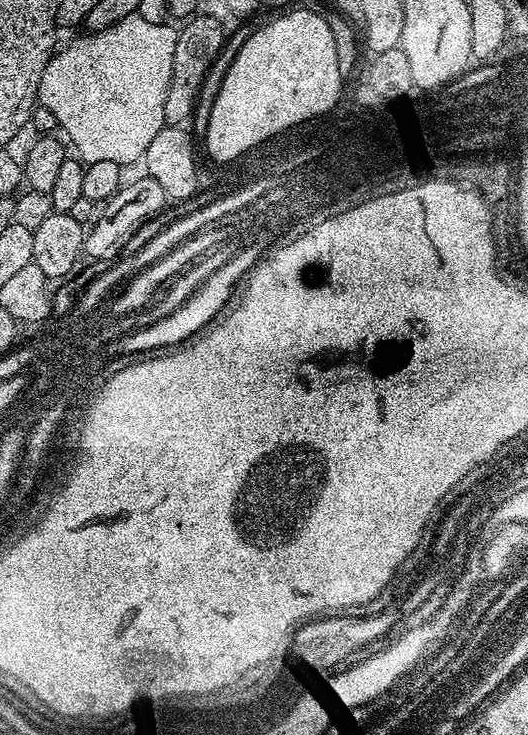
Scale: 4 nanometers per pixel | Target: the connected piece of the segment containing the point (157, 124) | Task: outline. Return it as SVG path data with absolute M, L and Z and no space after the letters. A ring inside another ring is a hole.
M142 15L122 18L109 28L86 35L85 40L70 41L53 55L46 70L42 70L39 107L54 114L59 131L65 132L63 135L67 143L76 147L75 155L88 164L114 162L127 166L135 160L137 163L146 154L146 146L154 142L154 134L166 127L164 103L166 90L170 86L170 74L174 70L177 29L159 28Z

